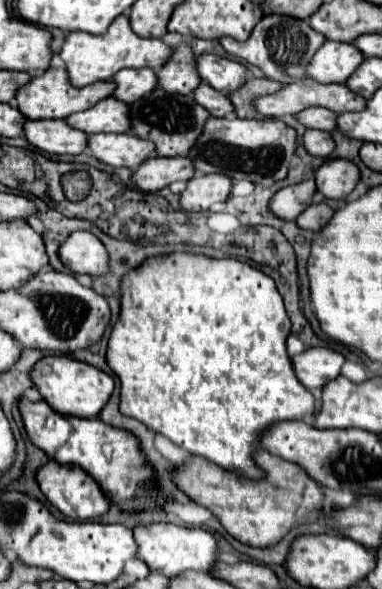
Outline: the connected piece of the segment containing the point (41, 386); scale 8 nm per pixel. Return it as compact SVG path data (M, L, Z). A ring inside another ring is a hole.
M48 355L46 359L40 359L30 371L30 379L34 387L40 391L42 399L62 415L74 415L74 417L96 417L100 409L106 405L108 397L114 391L114 381L104 371L80 363L68 355Z

